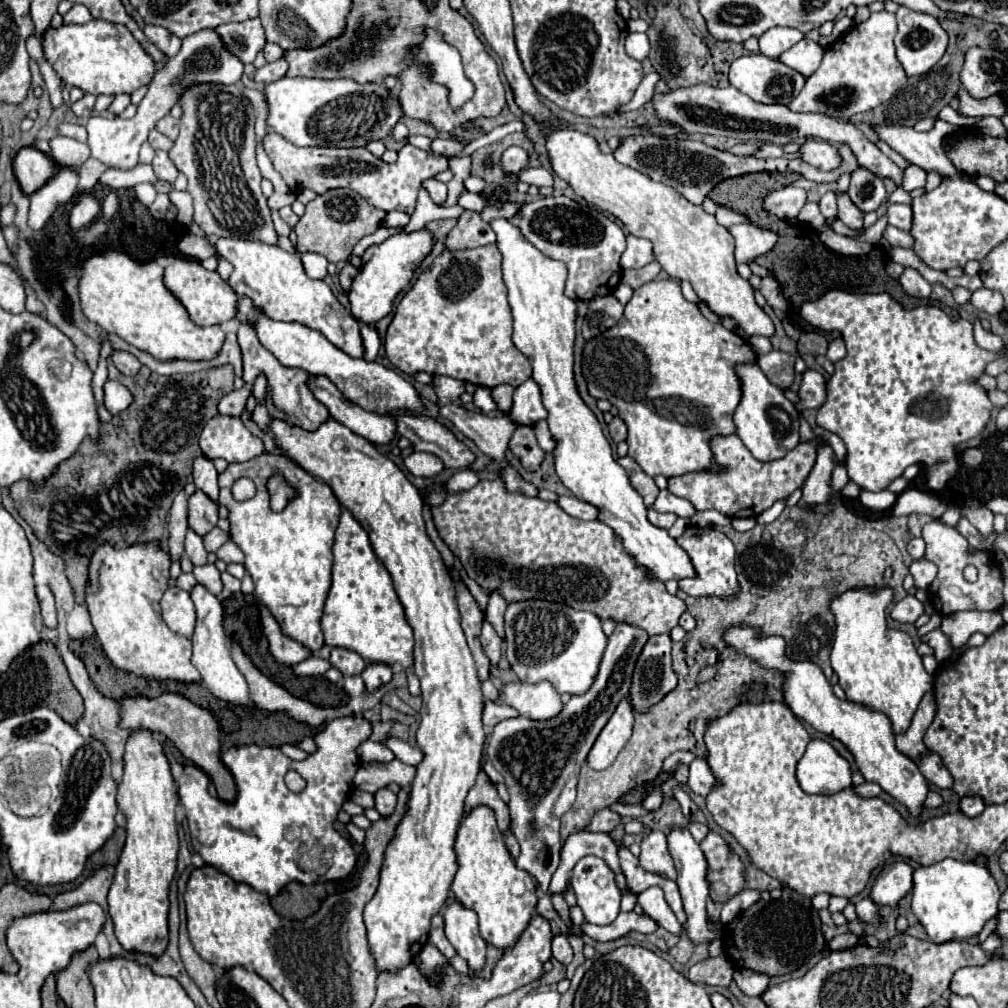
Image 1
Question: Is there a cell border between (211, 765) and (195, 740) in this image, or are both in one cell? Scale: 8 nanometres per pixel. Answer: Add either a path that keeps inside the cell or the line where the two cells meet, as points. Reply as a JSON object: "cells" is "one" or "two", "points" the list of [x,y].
{"cells":"one","points":[[203,751]]}

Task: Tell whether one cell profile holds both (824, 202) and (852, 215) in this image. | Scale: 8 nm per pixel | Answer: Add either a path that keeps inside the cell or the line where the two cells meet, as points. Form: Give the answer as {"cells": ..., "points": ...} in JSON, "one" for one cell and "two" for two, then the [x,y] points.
{"cells":"two","points":[[836,192],[836,202],[838,209],[836,218]]}

